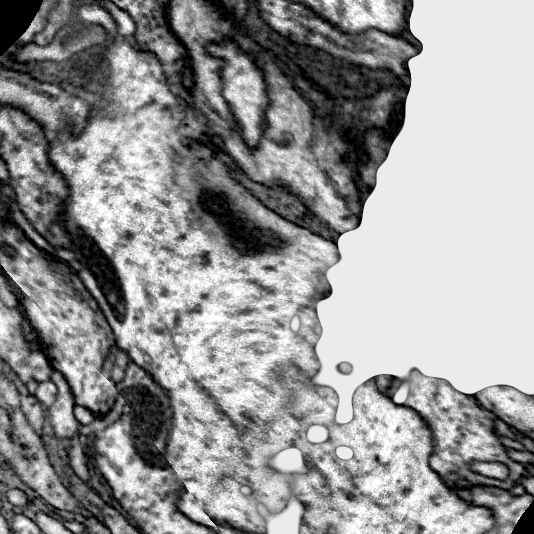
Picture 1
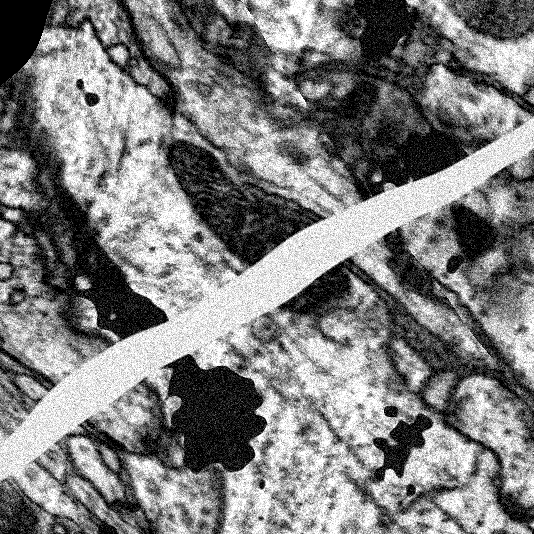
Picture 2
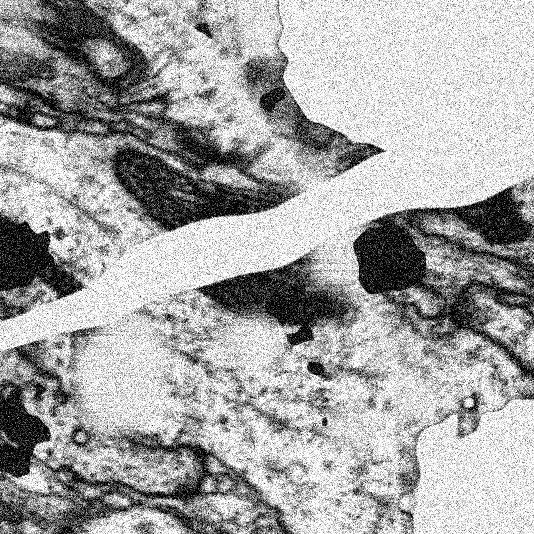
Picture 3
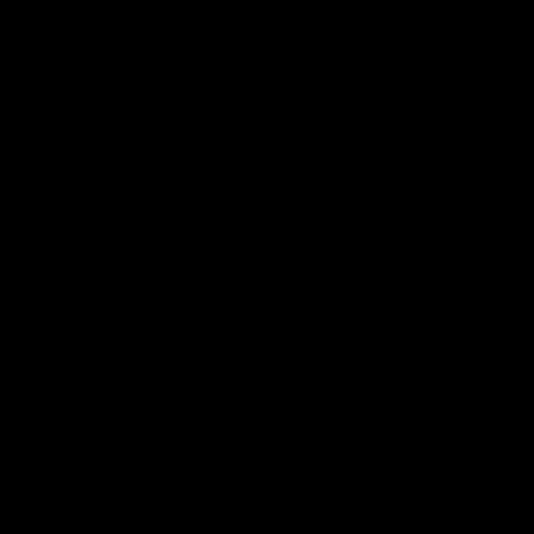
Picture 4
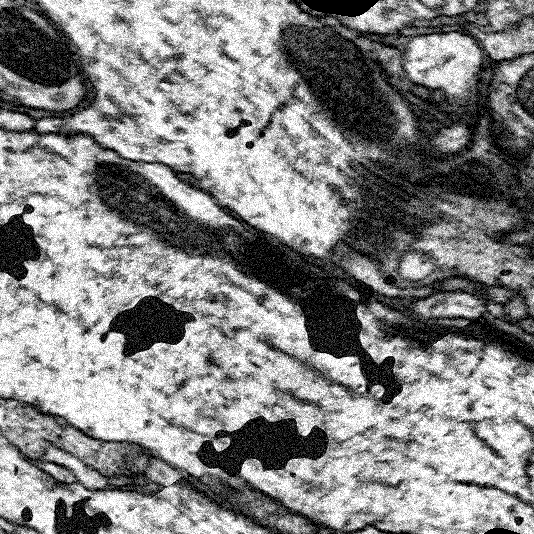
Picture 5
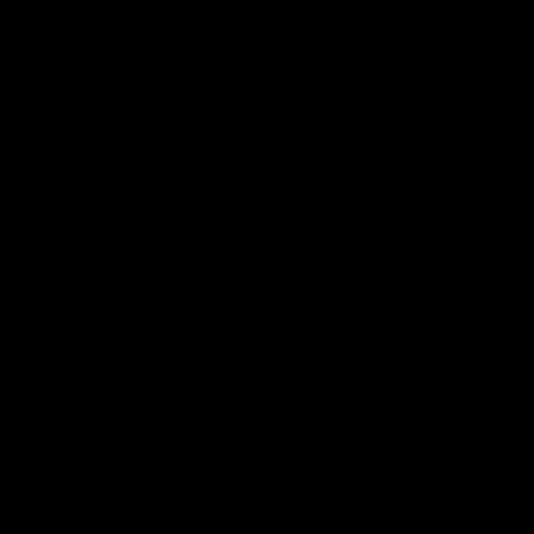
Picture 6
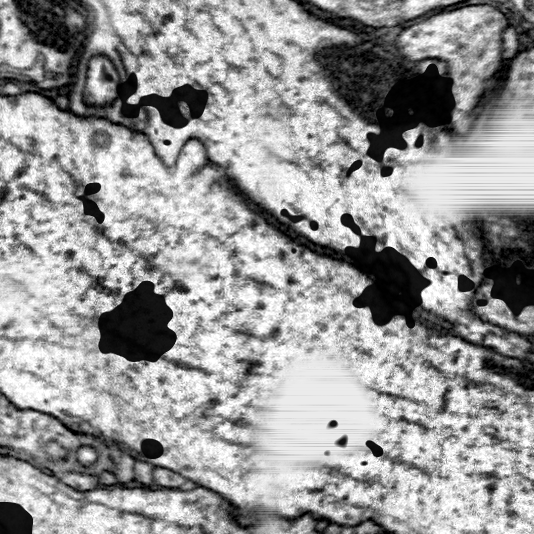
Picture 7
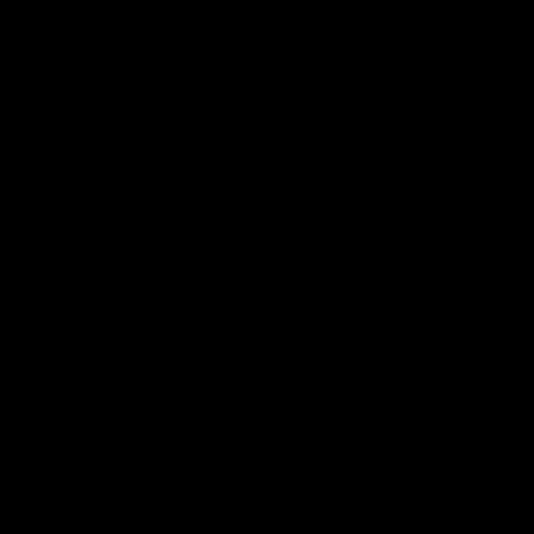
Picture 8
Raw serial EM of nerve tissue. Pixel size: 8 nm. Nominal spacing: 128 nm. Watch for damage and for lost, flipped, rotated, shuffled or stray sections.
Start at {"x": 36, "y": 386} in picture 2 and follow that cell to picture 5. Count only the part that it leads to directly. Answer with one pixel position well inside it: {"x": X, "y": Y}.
{"x": 61, "y": 474}

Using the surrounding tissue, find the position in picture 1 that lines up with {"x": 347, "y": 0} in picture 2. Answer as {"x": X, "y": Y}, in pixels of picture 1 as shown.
{"x": 398, "y": 35}

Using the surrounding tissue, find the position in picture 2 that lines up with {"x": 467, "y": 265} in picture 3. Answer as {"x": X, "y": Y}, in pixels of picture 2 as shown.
{"x": 483, "y": 359}

